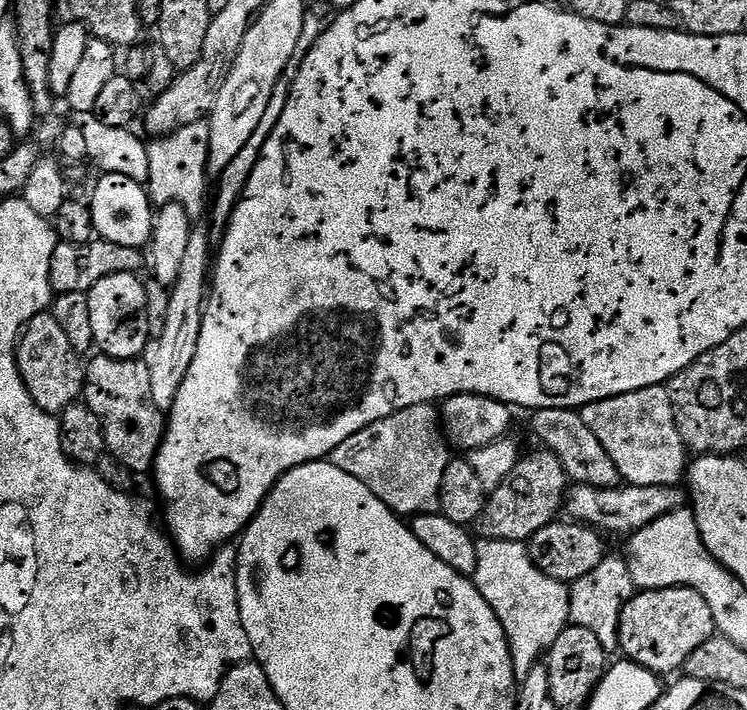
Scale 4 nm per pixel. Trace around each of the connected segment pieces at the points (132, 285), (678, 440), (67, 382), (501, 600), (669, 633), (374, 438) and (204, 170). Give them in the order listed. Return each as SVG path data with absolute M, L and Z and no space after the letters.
M110 274L102 278L88 292L90 323L94 326L94 338L99 351L119 360L134 360L144 355L150 343L148 335L148 303L144 280L139 275Z
M667 387L647 388L646 390L634 390L630 394L618 394L614 398L606 398L598 402L590 402L585 408L579 409L582 422L594 430L594 438L606 446L606 454L614 462L616 469L620 471L621 481L625 485L634 486L670 486L679 485L686 476L686 449L684 439L674 418L674 406L670 402L670 394Z
M51 311L38 313L29 324L24 325L20 342L16 345L16 361L24 388L30 390L30 398L34 398L42 410L59 414L83 397L85 361L81 353L70 346L70 338L66 338L62 326L58 326Z
M480 538L476 540L476 549L478 550L478 566L470 579L476 585L478 594L482 594L482 598L486 598L486 602L490 602L490 610L494 610L498 622L502 622L502 630L506 634L510 646L510 658L514 666L514 674L517 681L524 681L530 674L530 670L541 663L542 657L552 647L558 638L558 634L562 634L564 629L569 627L569 585L542 574L542 570L538 570L538 566L534 566L528 549L523 543L514 540L485 540Z
M655 588L653 592L637 591L622 610L620 619L620 652L633 664L641 664L657 674L677 672L683 669L686 658L702 646L710 637L717 635L714 614L706 606L706 598L692 588Z
M435 403L410 406L401 412L390 414L370 426L366 430L358 430L342 446L332 451L330 462L338 466L338 470L346 470L362 486L369 488L390 511L401 518L421 516L427 512L440 512L440 491L442 490L442 474L446 474L446 466L450 459L450 445L444 438L444 430L440 422L440 413Z
M207 119L182 126L168 136L153 139L147 145L150 158L150 174L146 185L153 205L180 203L192 218L205 211L204 195L208 192L208 155L210 154L210 126Z

